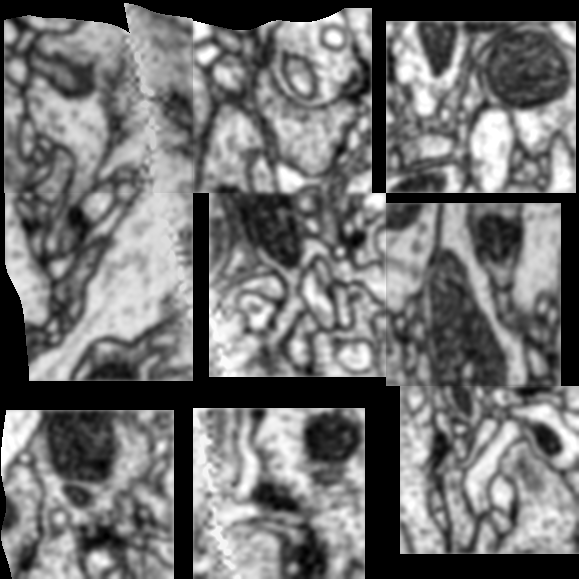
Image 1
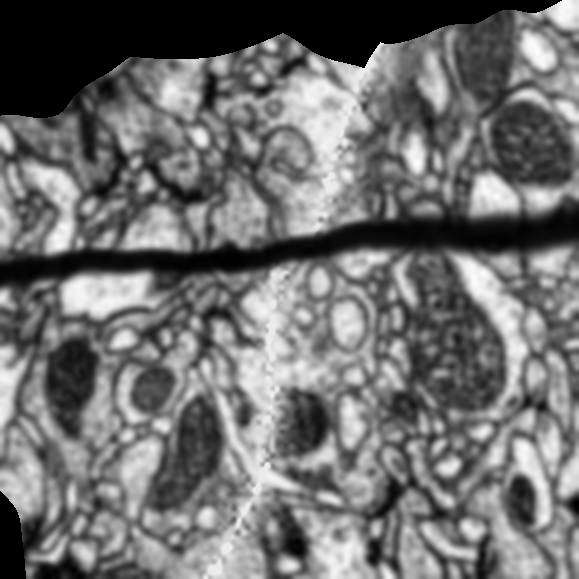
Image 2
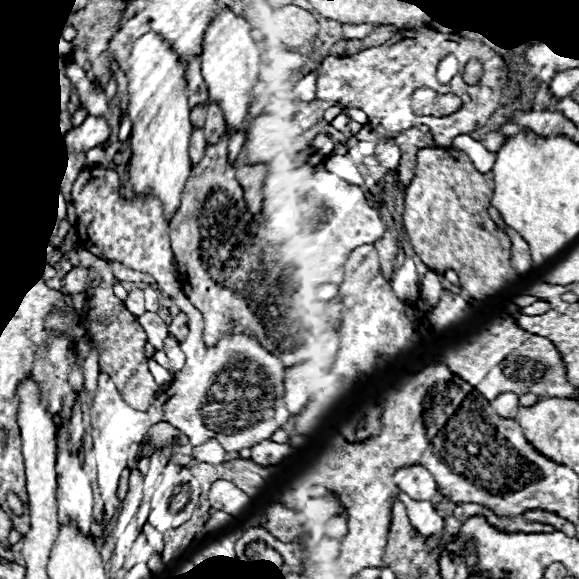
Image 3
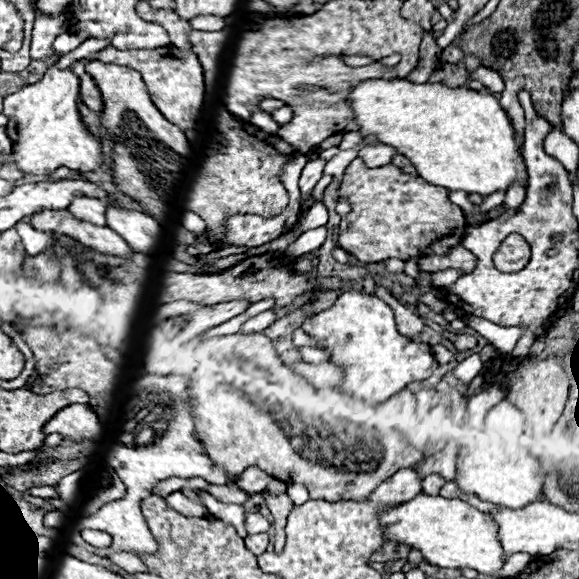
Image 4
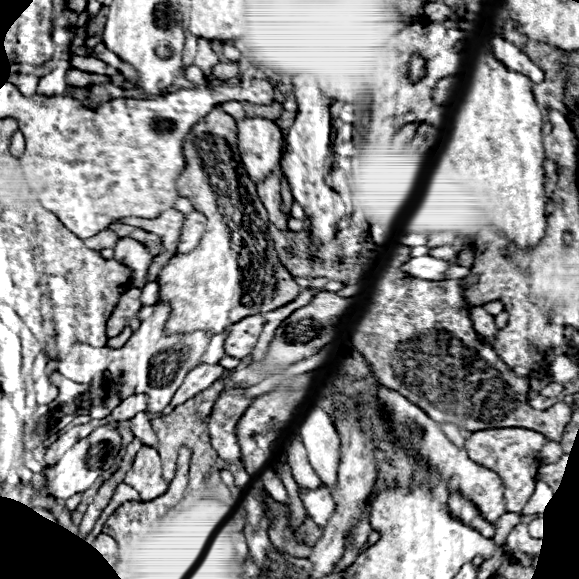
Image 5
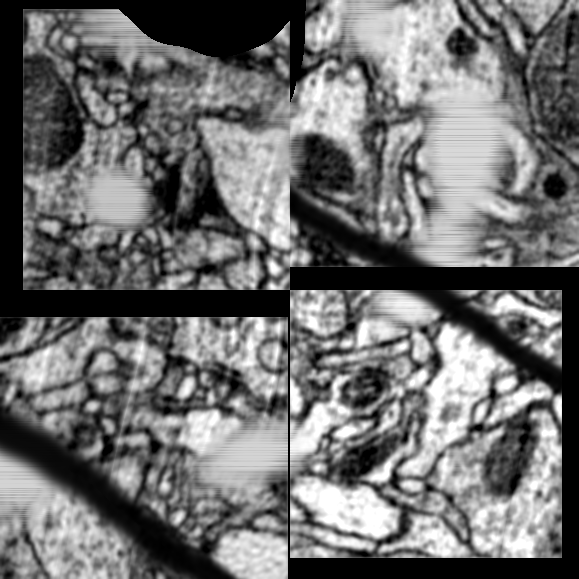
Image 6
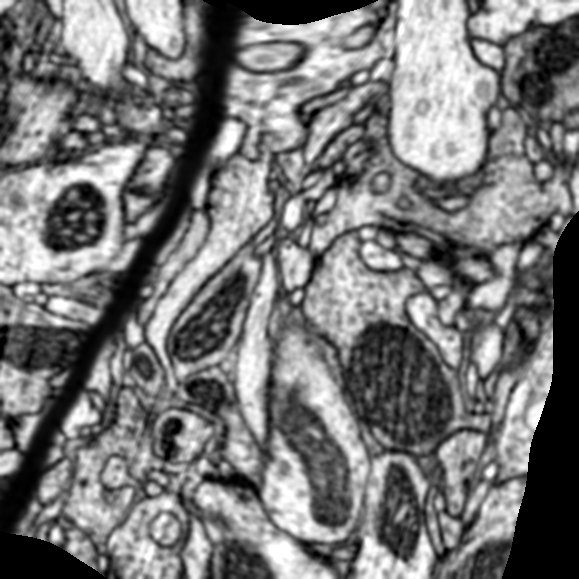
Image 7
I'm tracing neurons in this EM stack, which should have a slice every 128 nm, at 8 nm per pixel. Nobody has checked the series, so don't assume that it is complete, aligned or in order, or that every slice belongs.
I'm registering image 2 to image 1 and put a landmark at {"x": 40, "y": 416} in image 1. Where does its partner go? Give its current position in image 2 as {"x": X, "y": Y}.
{"x": 29, "y": 378}

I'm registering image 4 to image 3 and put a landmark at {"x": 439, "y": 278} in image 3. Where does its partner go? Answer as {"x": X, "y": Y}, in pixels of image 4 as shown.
{"x": 330, "y": 227}

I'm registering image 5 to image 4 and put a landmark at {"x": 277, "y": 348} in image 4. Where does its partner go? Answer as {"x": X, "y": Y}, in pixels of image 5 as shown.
{"x": 293, "y": 259}

